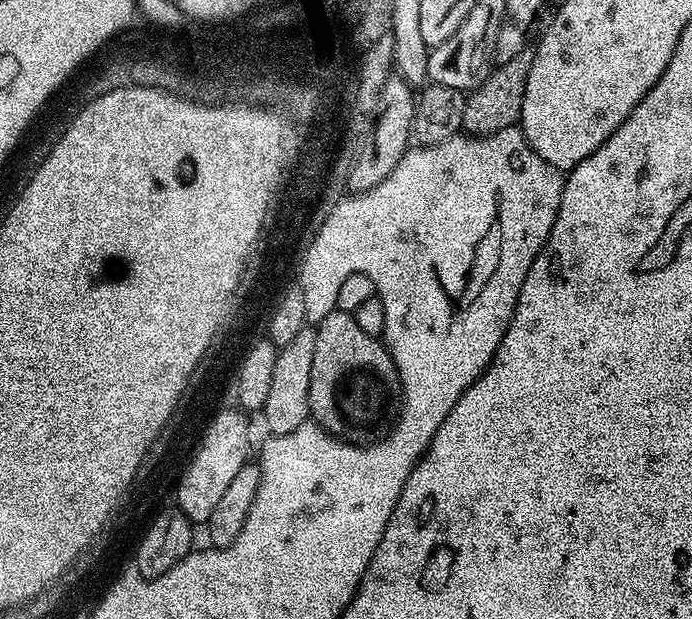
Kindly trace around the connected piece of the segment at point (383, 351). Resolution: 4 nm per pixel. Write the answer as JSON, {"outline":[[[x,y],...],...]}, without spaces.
{"outline":[[[331,312],[315,325],[314,367],[310,370],[311,419],[327,430],[331,436],[339,436],[354,444],[375,444],[388,435],[389,425],[395,421],[398,405],[402,400],[400,375],[394,366],[394,358],[388,353],[383,339],[366,334],[358,327],[355,315],[351,312]]]}

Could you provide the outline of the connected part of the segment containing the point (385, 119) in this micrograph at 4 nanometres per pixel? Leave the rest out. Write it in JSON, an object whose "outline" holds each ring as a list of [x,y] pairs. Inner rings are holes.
{"outline":[[[389,75],[388,81],[382,86],[380,107],[374,117],[374,123],[371,125],[371,128],[373,127],[372,149],[369,152],[358,151],[357,165],[354,165],[350,171],[348,188],[352,192],[365,192],[378,185],[407,154],[410,141],[413,139],[412,119],[416,113],[417,99],[418,96],[413,85],[404,81],[400,75]],[[375,123],[376,125],[374,125]]]}

